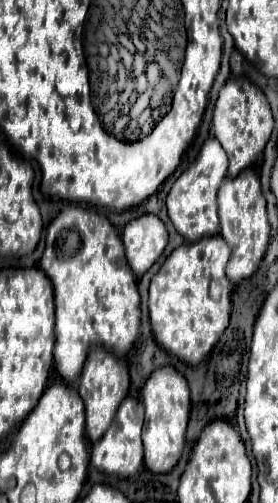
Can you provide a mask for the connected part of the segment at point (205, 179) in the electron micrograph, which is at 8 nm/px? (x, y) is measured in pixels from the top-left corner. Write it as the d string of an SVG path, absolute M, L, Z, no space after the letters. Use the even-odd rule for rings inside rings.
M209 137L195 161L189 165L187 171L173 183L167 195L167 209L169 219L175 225L177 233L183 235L187 241L199 241L201 237L217 235L219 233L219 217L217 217L217 191L227 177L227 153L223 151L221 143Z

